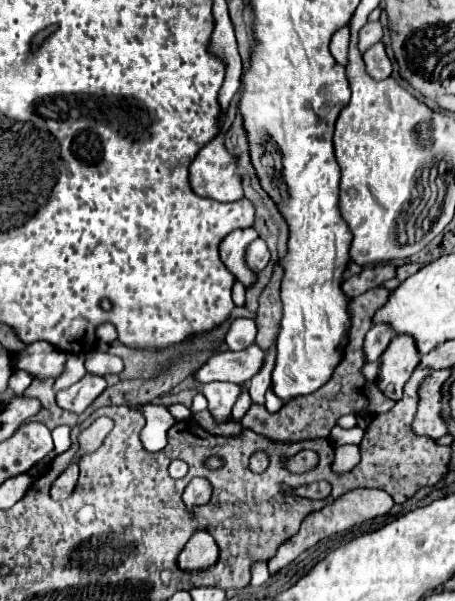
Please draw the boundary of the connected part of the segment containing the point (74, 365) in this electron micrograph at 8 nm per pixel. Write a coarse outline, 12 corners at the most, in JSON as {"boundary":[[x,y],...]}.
{"boundary":[[68,355],[54,391],[78,383],[86,375],[84,355]]}

